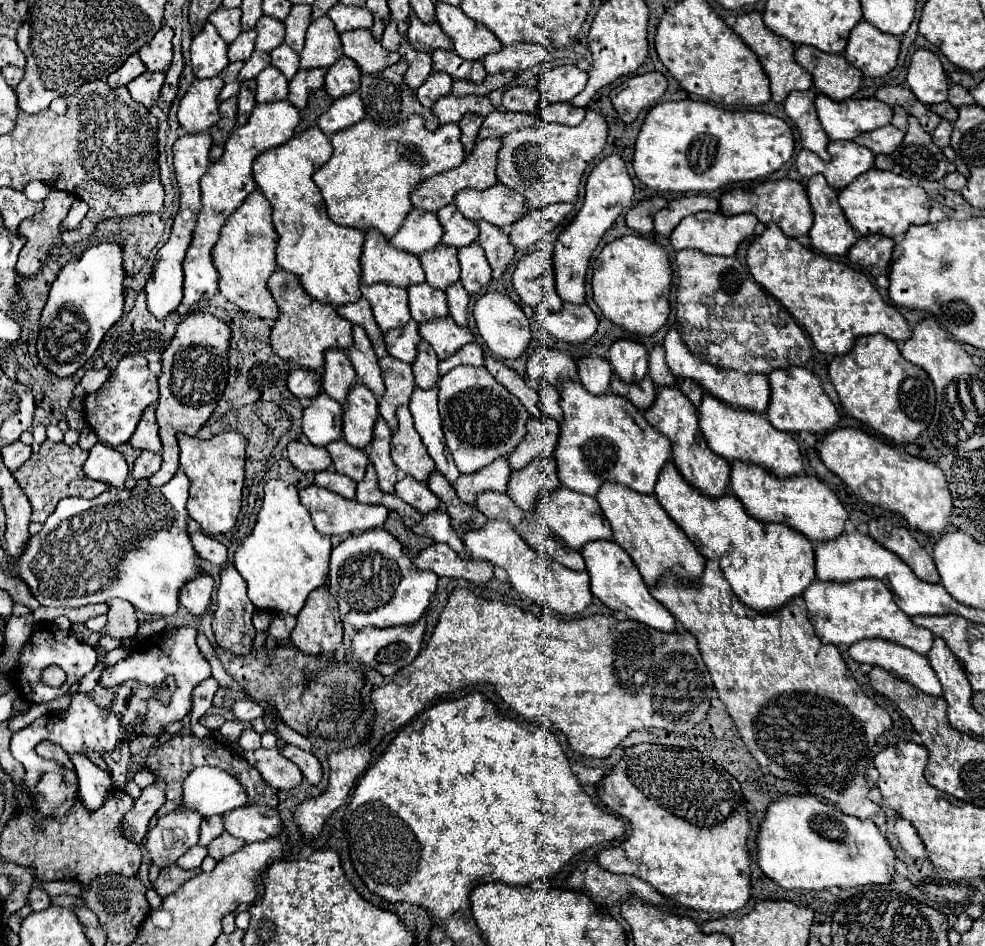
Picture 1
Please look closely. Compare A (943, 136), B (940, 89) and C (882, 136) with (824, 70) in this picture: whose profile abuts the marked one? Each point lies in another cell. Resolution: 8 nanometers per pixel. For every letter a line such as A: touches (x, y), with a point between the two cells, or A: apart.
A: apart
B: apart
C: apart

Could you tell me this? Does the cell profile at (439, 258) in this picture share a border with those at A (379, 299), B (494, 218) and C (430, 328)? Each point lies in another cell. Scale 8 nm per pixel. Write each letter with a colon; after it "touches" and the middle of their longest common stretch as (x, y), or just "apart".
A: apart
B: apart
C: apart

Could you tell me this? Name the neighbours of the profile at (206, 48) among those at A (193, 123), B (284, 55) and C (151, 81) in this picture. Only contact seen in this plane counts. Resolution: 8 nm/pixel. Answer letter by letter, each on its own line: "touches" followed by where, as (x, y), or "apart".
A: touches (206, 78)
B: apart
C: apart

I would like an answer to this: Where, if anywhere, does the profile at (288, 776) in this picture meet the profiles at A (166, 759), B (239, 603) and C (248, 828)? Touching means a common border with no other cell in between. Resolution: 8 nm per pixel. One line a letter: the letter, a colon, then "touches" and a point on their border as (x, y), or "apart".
A: touches (259, 773)
B: apart
C: apart

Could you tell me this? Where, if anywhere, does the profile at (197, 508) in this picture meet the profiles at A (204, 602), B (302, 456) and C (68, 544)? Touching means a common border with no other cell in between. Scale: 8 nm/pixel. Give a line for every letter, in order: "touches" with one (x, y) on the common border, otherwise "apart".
A: apart
B: apart
C: touches (188, 489)

